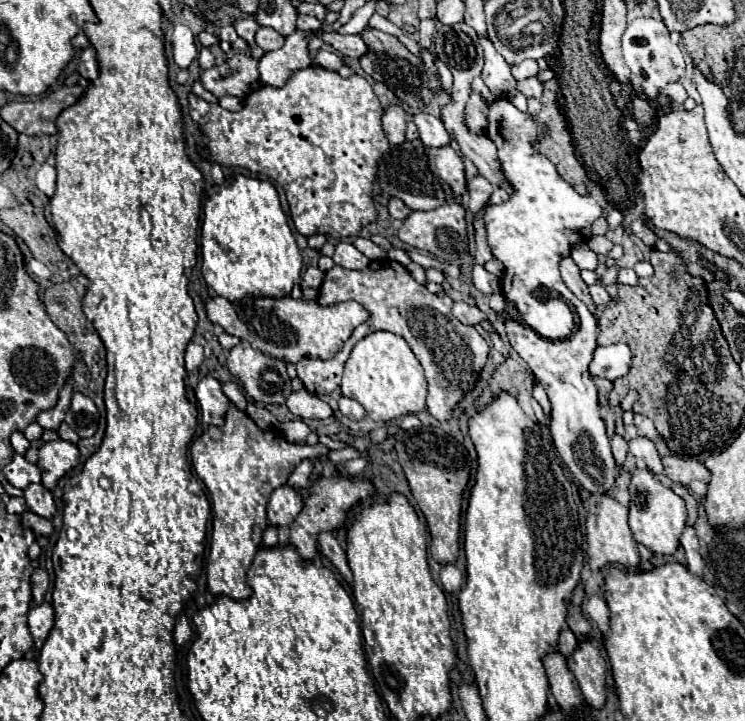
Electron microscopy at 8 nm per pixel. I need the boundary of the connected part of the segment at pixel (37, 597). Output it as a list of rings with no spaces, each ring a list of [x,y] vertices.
[[[37,568],[33,577],[31,577],[31,589],[33,589],[33,601],[39,605],[43,603],[43,597],[45,597],[45,591],[49,587],[49,575],[45,569]]]

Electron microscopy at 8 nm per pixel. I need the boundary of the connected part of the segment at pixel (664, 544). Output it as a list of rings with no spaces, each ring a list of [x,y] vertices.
[[[635,467],[631,471],[631,483],[629,483],[631,503],[629,503],[629,527],[633,531],[633,537],[637,543],[649,547],[653,553],[659,555],[671,555],[675,553],[679,545],[679,535],[687,521],[687,507],[685,501],[673,493],[673,489],[665,487],[651,469],[647,467]]]

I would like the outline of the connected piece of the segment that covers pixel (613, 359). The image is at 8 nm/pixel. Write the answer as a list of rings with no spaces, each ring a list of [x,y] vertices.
[[[613,343],[607,347],[597,347],[589,371],[595,377],[605,377],[615,381],[629,371],[631,365],[631,351],[625,343]]]

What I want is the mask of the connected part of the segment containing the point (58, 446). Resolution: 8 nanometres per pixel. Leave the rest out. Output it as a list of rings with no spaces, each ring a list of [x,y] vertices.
[[[57,439],[57,441],[47,441],[39,447],[39,461],[37,465],[41,467],[41,483],[47,489],[53,489],[57,481],[71,471],[79,463],[79,449],[77,445]]]

